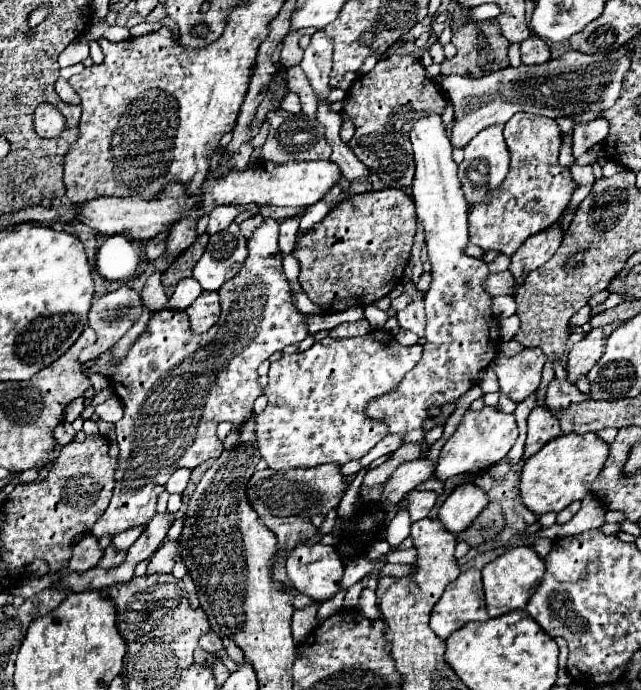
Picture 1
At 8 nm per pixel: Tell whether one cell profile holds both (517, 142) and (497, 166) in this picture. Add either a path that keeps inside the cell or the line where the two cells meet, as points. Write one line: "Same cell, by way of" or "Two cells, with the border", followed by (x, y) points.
Two cells, with the border (469, 208), (485, 204), (491, 197), (491, 194), (503, 185), (504, 179), (508, 176), (511, 157), (503, 136), (504, 126)

